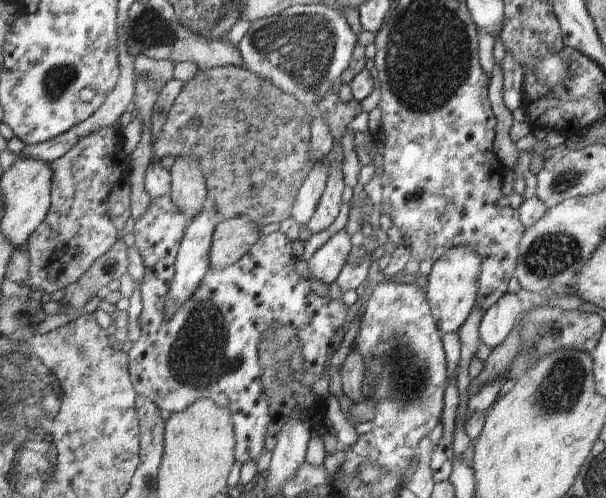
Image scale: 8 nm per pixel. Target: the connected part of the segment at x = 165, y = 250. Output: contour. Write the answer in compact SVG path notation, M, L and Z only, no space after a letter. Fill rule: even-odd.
M170 194L152 198L150 206L147 208L147 211L141 215L140 218L137 218L134 221L133 228L133 239L135 239L136 250L141 254L143 265L145 266L145 273L142 279L142 282L139 286L139 293L141 295L141 301L143 304L143 309L140 314L140 318L138 321L138 325L140 326L140 336L136 342L133 342L133 346L131 347L128 354L128 372L135 388L135 391L142 396L147 396L157 407L161 409L165 409L165 411L169 411L169 413L180 412L184 409L187 409L189 405L191 405L199 396L203 394L213 394L213 392L222 391L229 398L228 409L231 412L231 421L234 425L234 436L235 436L235 462L243 465L248 461L253 461L253 459L258 460L261 457L261 453L263 453L263 448L265 447L265 433L267 433L267 424L268 424L268 415L269 411L269 397L263 391L262 381L261 381L261 367L259 367L259 360L257 357L257 345L259 345L259 341L261 341L261 337L263 337L263 333L267 331L267 329L271 329L276 324L281 324L284 326L293 326L297 331L297 337L300 341L302 347L302 353L305 357L307 357L307 363L303 365L305 367L305 377L307 377L307 385L313 385L317 383L323 377L323 373L325 373L325 365L327 365L327 361L330 361L332 355L336 351L333 348L334 345L338 345L341 343L343 336L345 335L345 317L347 317L347 313L349 312L348 306L346 306L343 301L338 301L331 296L317 296L310 287L310 281L303 278L297 274L295 270L295 263L297 263L297 257L293 255L291 252L292 242L287 238L287 236L281 232L274 232L267 236L261 236L254 244L253 247L245 254L237 263L233 265L215 269L209 268L200 283L200 286L197 287L196 292L187 299L186 302L183 302L181 306L178 307L178 310L172 315L172 318L167 318L166 309L164 306L164 299L166 298L168 289L170 287L171 282L173 281L173 277L175 275L175 266L176 255L179 251L179 246L181 240L184 236L185 223L189 221L188 217L180 212L176 205L173 203L173 200L170 198Z

